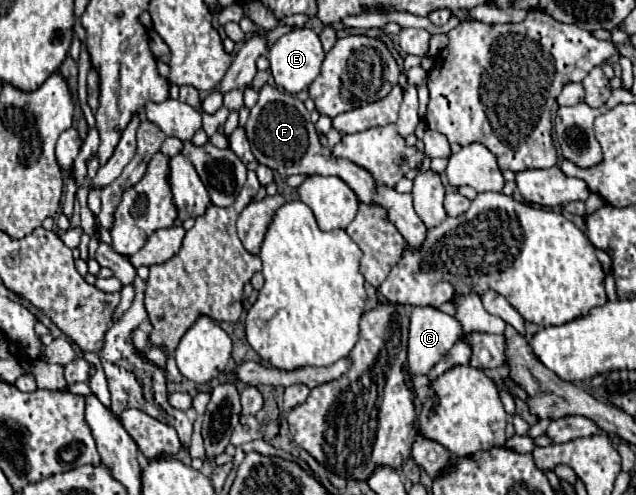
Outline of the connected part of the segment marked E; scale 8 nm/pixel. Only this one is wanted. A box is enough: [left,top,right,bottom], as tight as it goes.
[267,27,325,95]

